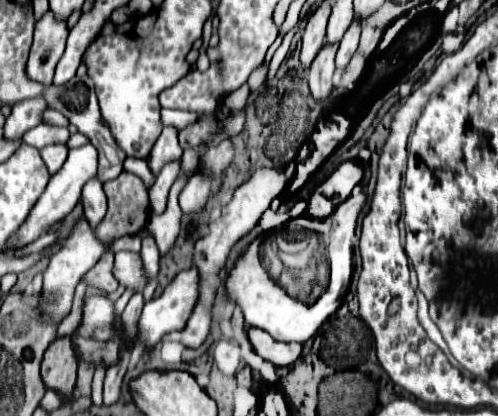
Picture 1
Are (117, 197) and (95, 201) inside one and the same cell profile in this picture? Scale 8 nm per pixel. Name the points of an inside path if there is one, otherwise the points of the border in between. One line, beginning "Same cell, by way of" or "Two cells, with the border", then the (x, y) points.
Two cells, with the border (95, 233), (97, 233), (98, 226), (101, 225), (102, 220), (104, 220), (107, 214), (107, 198), (103, 189), (103, 183)

